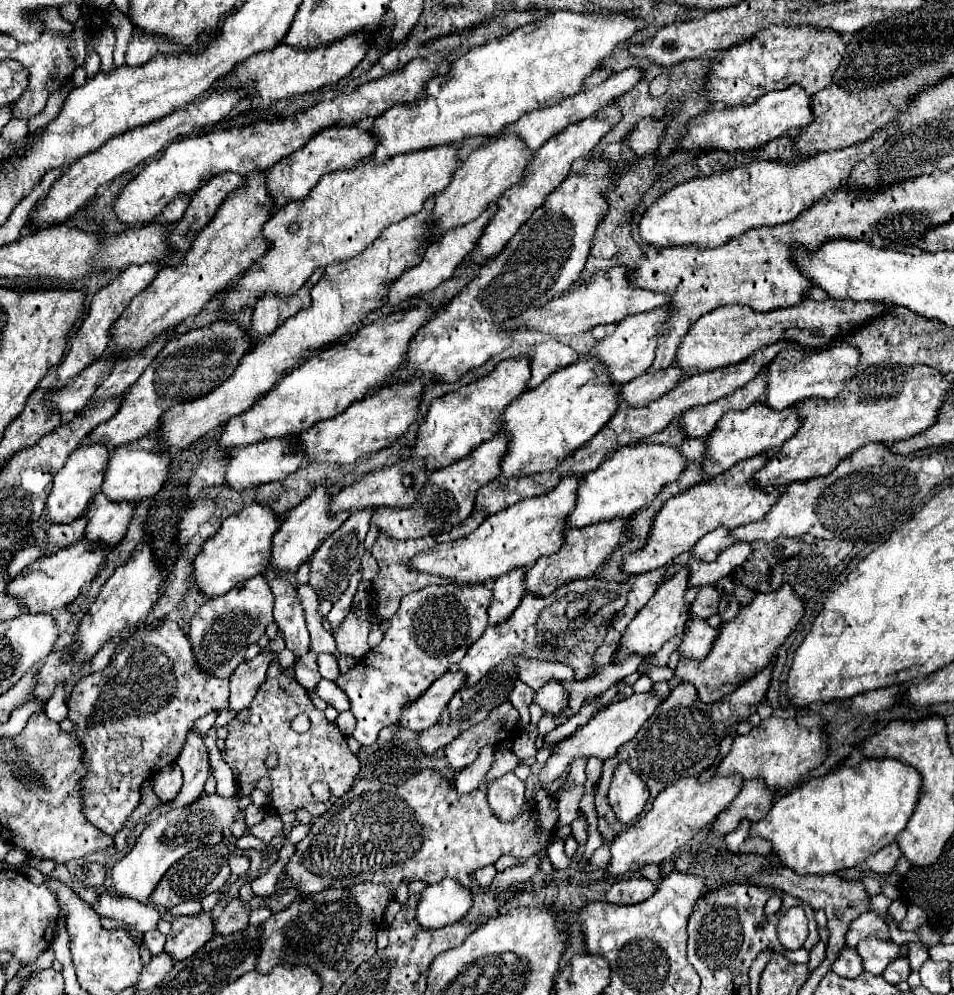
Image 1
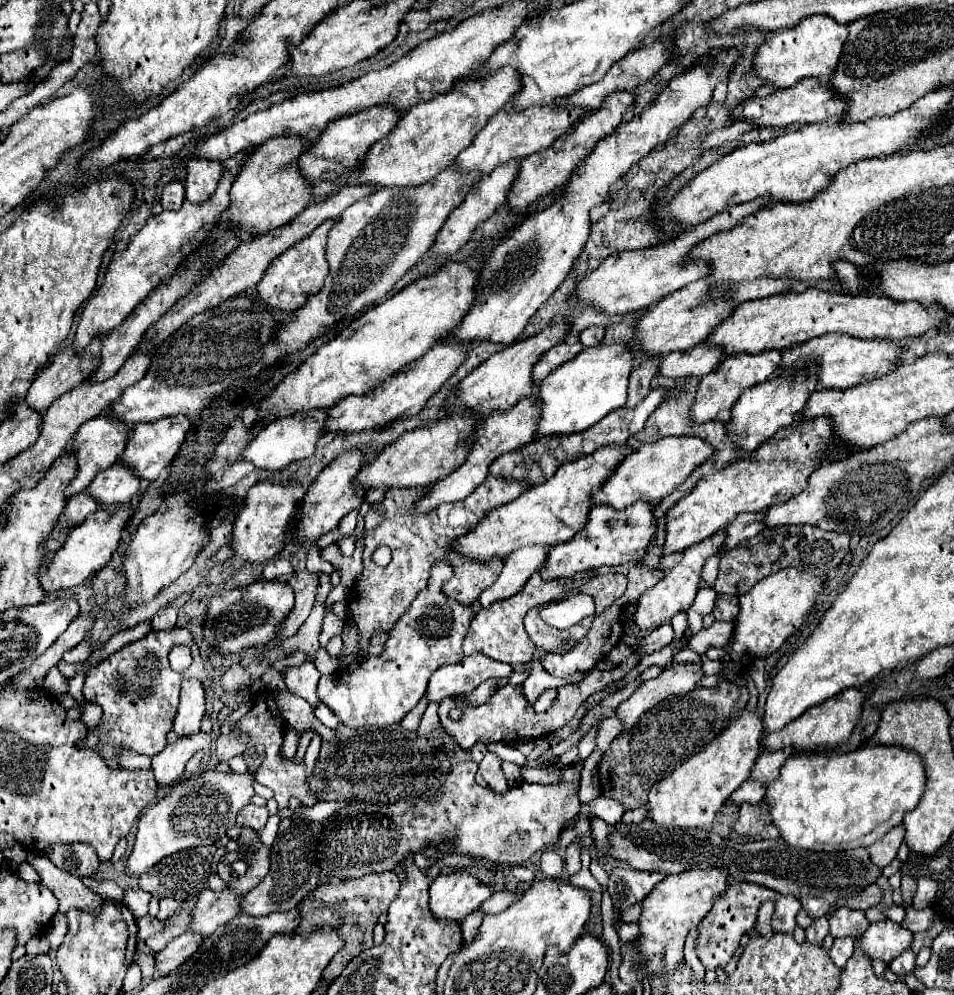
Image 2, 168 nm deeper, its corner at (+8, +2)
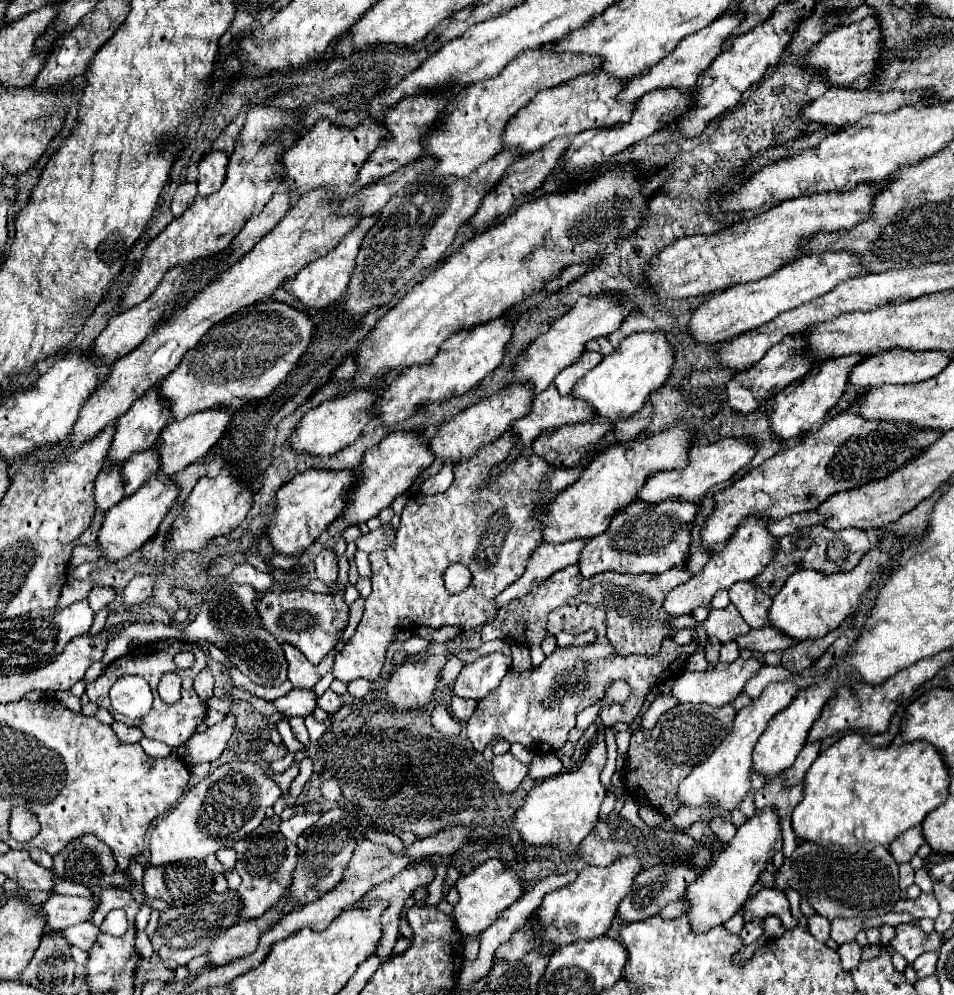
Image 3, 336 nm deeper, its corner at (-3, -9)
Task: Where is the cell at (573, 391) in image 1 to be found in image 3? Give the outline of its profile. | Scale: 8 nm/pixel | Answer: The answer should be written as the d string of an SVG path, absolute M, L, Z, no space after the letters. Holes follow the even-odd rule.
M637 332L627 336L615 352L605 356L591 372L587 372L573 386L571 396L585 400L595 410L595 416L615 424L639 412L647 396L665 384L671 368L673 350L665 340L665 332Z

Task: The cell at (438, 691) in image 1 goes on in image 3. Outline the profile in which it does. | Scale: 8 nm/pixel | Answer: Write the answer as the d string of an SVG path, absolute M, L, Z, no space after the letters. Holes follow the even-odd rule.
M503 654L483 656L471 664L465 664L459 678L455 680L453 694L467 700L481 700L501 684L509 668L511 658Z

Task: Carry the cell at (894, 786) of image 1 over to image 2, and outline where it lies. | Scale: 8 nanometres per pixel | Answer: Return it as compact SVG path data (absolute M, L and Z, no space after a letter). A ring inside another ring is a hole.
M864 745L848 753L796 753L780 769L780 777L768 785L766 801L774 825L788 845L810 851L846 851L870 847L892 827L900 825L904 815L912 811L926 787L924 761L916 751L890 745Z

